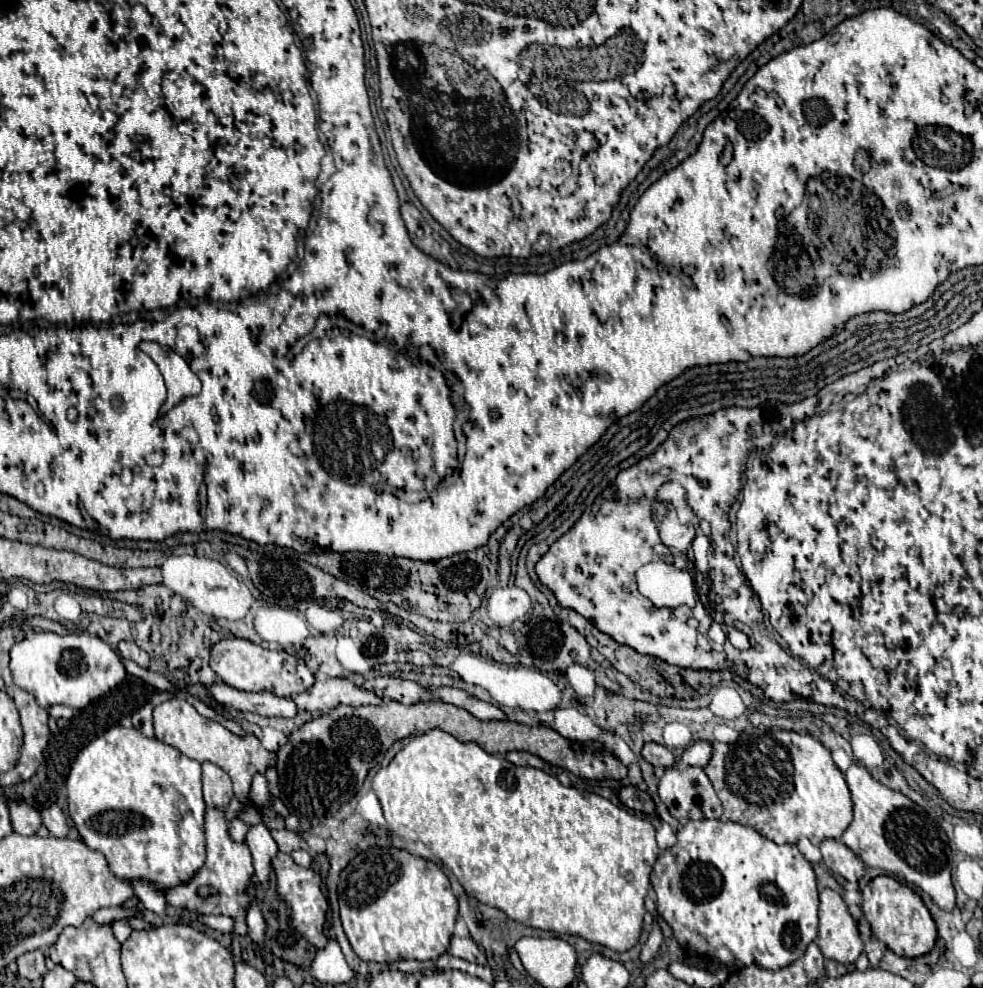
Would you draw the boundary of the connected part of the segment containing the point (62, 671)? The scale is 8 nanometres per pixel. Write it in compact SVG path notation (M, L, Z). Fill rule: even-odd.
M35 632L33 636L13 644L9 658L13 682L21 690L31 692L43 708L53 704L85 708L91 700L113 690L127 676L119 652L105 644L99 636L91 636L87 632L73 632L65 636L55 632Z

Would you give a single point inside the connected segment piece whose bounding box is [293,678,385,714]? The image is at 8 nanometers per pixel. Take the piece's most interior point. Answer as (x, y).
(327, 693)

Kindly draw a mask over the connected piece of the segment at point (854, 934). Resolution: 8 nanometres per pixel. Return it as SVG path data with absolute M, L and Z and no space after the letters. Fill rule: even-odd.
M821 890L819 894L819 936L814 942L825 958L841 964L853 964L863 952L863 942L847 904L835 890Z

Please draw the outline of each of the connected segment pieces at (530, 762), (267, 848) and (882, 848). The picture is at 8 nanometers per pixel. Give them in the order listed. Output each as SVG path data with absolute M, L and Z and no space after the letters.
M509 752L507 760L511 760L515 766L533 766L533 768L543 768L545 762L529 752Z
M255 824L249 828L245 844L251 850L253 856L253 876L251 876L251 884L253 886L261 886L263 882L267 882L269 878L269 868L271 868L271 860L277 854L277 844L269 834L269 828L265 824Z
M851 764L845 780L853 796L855 818L843 832L841 842L867 866L901 876L907 884L929 894L941 910L953 910L955 888L951 882L951 848L947 834L913 800L873 780L865 766Z

